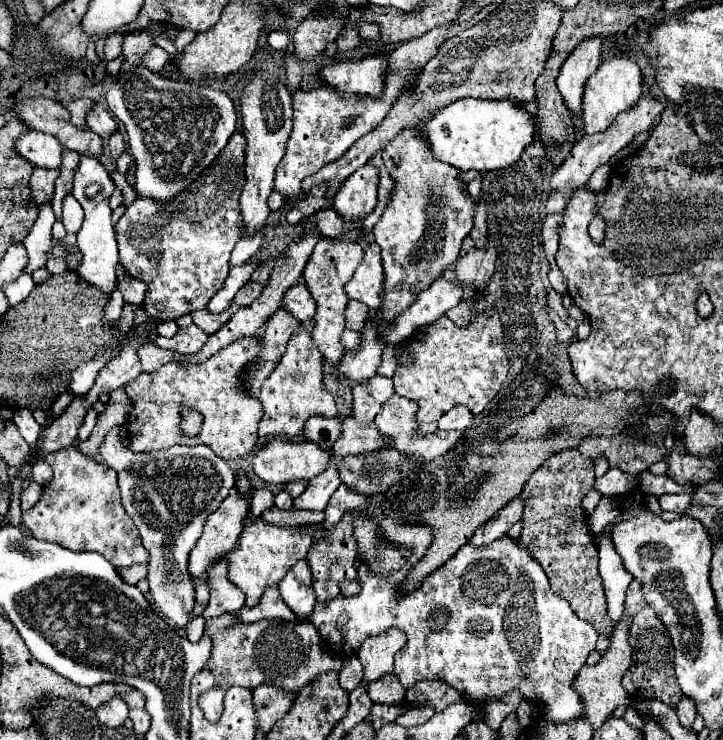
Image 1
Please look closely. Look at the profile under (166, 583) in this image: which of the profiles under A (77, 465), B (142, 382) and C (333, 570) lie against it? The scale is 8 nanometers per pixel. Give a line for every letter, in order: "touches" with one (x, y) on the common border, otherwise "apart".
A: touches (126, 513)
B: touches (168, 447)
C: apart

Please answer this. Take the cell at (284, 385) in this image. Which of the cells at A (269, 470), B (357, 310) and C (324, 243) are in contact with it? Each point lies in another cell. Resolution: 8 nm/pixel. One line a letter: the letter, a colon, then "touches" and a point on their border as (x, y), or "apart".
A: touches (283, 438)
B: apart
C: touches (315, 344)

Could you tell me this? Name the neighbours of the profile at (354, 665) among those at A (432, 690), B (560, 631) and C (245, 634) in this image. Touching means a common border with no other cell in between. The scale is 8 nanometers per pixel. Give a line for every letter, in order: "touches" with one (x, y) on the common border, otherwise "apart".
A: apart
B: touches (349, 655)
C: touches (342, 664)

